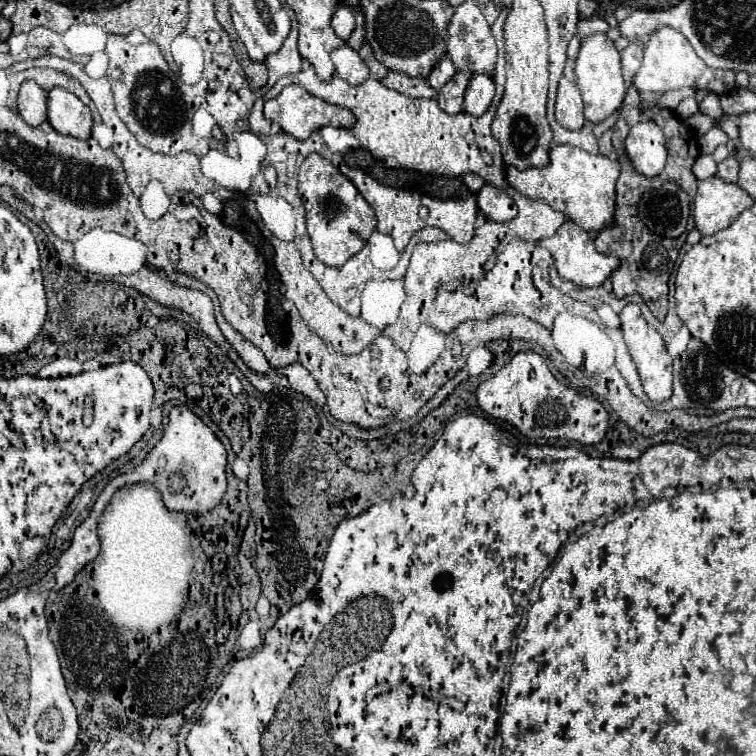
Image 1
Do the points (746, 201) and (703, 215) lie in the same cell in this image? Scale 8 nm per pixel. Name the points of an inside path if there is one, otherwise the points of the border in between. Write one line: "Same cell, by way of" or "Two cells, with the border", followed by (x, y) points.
Same cell, by way of (707, 205)

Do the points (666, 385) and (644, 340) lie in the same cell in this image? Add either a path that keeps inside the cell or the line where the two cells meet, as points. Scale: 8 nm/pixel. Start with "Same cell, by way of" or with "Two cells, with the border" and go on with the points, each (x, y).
Same cell, by way of (654, 363)

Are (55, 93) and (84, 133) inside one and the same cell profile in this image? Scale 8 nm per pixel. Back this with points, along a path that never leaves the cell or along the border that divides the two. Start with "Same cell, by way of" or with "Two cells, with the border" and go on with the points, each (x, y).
Same cell, by way of (65, 116)

